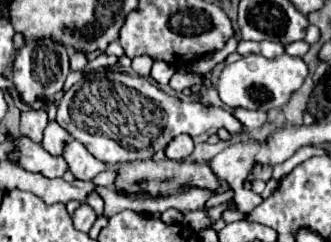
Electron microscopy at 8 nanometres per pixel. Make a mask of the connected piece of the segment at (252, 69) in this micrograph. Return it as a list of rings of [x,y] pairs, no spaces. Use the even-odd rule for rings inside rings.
[[[286,53],[280,55],[278,59],[264,59],[260,55],[248,55],[222,69],[216,89],[218,89],[222,103],[226,103],[228,107],[268,111],[268,109],[284,107],[290,101],[292,93],[300,89],[306,75],[308,75],[308,65],[300,57],[290,57]]]

